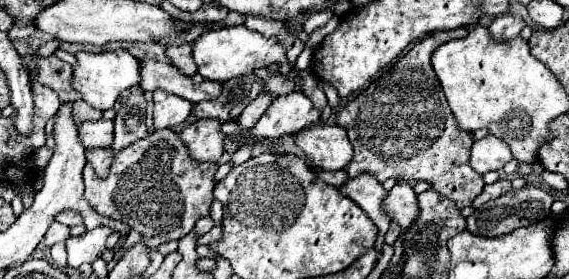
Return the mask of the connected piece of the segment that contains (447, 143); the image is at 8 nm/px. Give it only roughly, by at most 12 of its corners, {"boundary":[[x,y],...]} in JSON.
{"boundary":[[424,37],[342,109],[350,177],[428,181],[468,207],[470,167]]}

